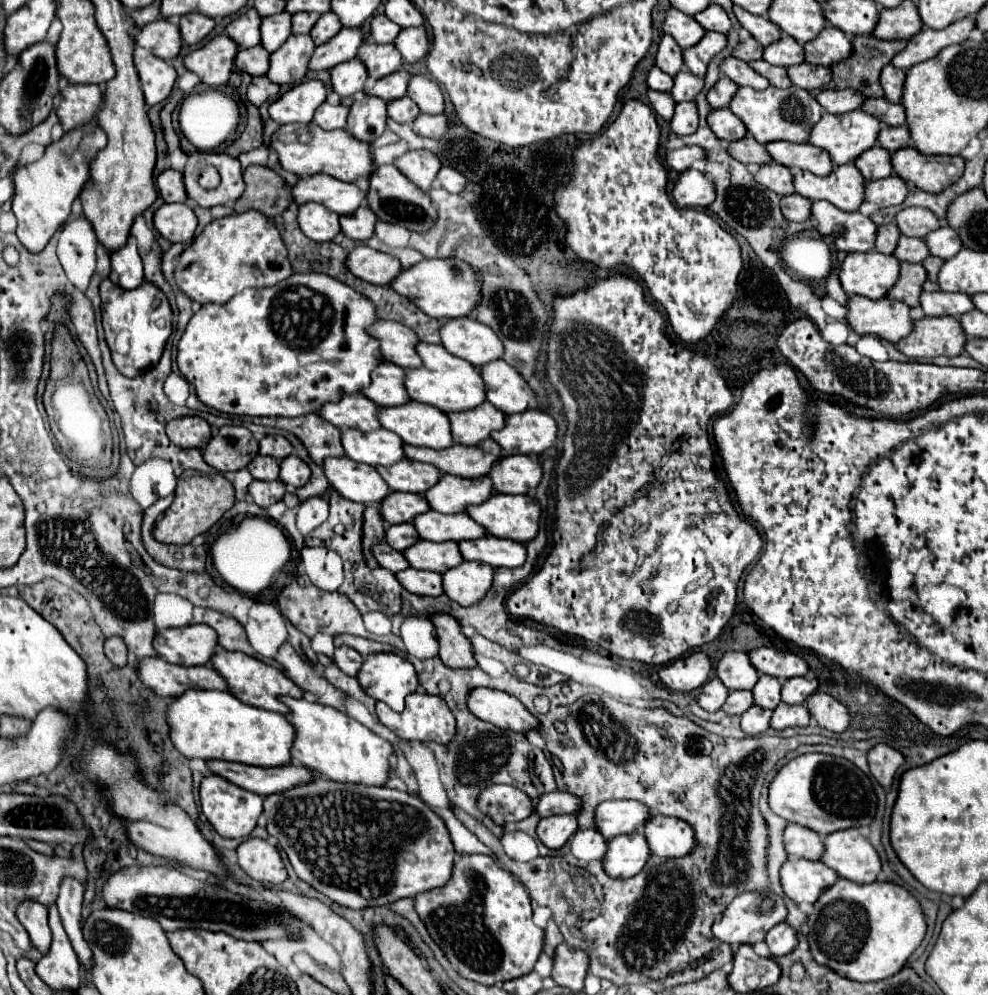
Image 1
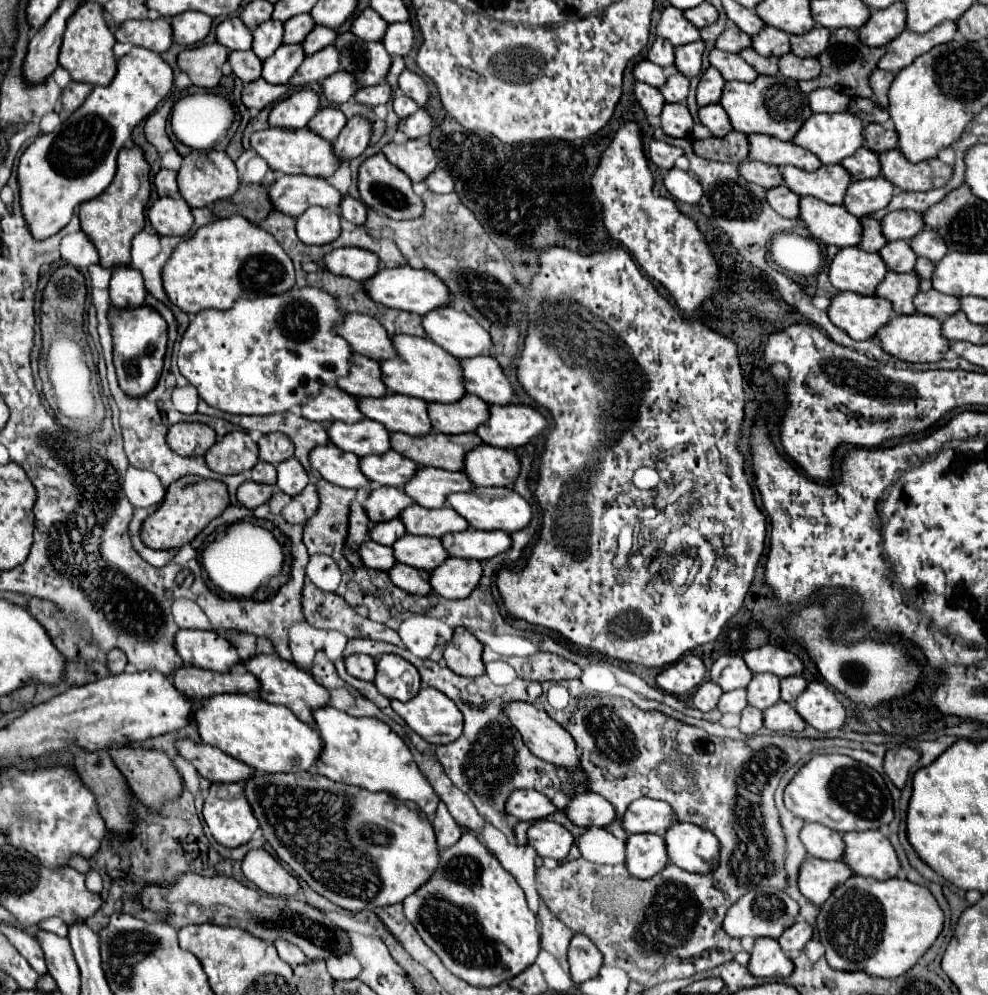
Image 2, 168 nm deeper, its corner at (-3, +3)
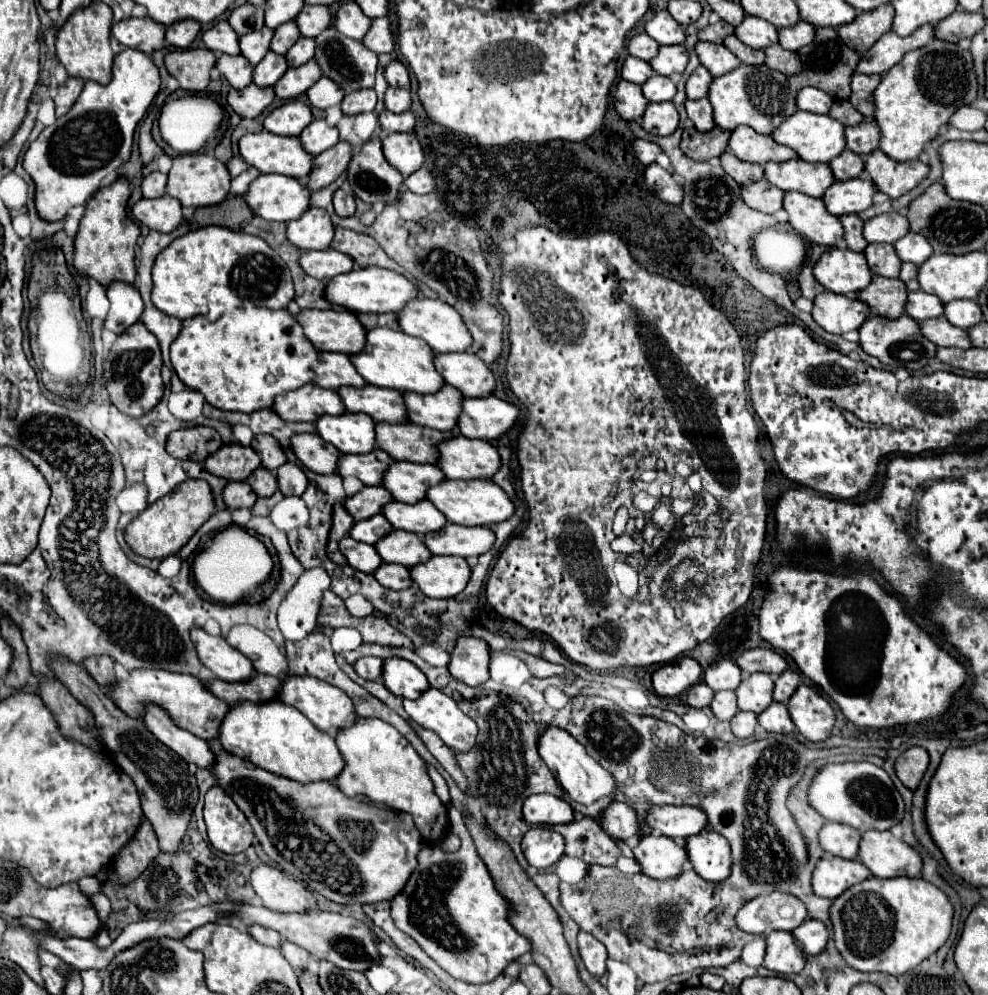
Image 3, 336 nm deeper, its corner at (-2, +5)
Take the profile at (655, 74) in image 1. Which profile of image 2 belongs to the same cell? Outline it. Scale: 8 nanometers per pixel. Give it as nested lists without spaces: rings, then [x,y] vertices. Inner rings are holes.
[[[642,60],[640,64],[636,64],[634,68],[634,76],[638,82],[646,82],[650,86],[656,86],[656,88],[662,88],[664,82],[666,82],[666,76],[664,76],[664,70],[648,60]]]

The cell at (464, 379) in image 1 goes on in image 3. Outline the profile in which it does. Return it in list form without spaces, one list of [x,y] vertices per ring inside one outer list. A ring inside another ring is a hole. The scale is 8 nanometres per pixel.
[[[373,328],[367,330],[367,344],[359,354],[349,354],[353,366],[357,372],[367,380],[367,384],[381,386],[381,388],[393,388],[393,390],[407,390],[407,392],[419,392],[419,394],[431,394],[437,392],[445,382],[435,372],[433,366],[433,350],[423,342],[421,338],[411,338],[399,330],[391,328]]]

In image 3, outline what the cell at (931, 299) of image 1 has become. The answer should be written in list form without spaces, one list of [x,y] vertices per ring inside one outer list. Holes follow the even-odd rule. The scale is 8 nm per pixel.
[[[923,290],[909,292],[905,314],[911,316],[913,320],[917,320],[917,322],[927,320],[927,318],[937,318],[937,316],[943,314],[943,304],[939,304],[937,296],[931,296]]]

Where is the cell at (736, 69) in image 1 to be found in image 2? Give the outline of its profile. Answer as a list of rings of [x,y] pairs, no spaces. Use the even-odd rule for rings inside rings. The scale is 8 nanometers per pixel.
[[[714,48],[710,52],[710,64],[716,66],[726,80],[752,82],[754,78],[758,78],[758,72],[752,66],[748,66],[748,62],[740,54],[730,54]]]

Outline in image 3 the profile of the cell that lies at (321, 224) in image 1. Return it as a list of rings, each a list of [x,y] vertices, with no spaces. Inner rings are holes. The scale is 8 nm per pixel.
[[[307,208],[301,218],[287,224],[287,240],[299,250],[325,250],[333,240],[333,224],[325,210]]]

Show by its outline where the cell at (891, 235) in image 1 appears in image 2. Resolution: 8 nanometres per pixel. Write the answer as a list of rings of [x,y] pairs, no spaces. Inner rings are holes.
[[[862,218],[862,226],[864,226],[864,234],[862,234],[860,248],[866,252],[880,252],[888,244],[882,232],[882,224],[874,218]]]

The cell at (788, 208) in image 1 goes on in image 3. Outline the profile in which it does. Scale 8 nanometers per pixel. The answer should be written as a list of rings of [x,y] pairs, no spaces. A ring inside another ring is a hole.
[[[757,180],[741,186],[743,202],[763,214],[775,214],[777,210],[781,210],[783,194],[785,192],[779,192],[779,188],[775,188],[773,184],[767,184],[767,180]]]

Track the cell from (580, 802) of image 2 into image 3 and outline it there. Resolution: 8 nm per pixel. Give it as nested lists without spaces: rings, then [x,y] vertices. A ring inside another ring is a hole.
[[[621,802],[611,804],[611,808],[603,812],[599,824],[613,840],[631,840],[635,836],[637,838],[641,836],[637,812],[629,804],[621,804]]]

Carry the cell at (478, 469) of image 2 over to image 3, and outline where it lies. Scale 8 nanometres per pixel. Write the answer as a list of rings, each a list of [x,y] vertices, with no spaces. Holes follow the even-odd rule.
[[[455,436],[453,440],[439,442],[437,468],[445,478],[469,480],[469,478],[491,478],[501,466],[497,450],[485,440],[467,440]]]

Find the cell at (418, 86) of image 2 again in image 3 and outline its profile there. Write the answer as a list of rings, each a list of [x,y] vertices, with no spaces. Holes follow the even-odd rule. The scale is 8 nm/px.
[[[399,60],[389,62],[385,66],[385,70],[383,70],[383,76],[389,82],[389,86],[393,86],[393,88],[409,88],[409,84],[411,84],[409,72],[407,72],[407,68]]]

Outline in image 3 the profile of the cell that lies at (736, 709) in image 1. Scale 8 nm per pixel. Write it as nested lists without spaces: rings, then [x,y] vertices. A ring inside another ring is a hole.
[[[717,692],[711,700],[711,712],[717,720],[731,720],[739,712],[735,692]]]

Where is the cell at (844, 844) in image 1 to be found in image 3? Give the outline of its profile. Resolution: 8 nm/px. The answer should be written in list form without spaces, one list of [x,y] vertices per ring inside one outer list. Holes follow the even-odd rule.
[[[865,832],[859,848],[859,860],[877,878],[913,878],[919,876],[923,868],[921,854],[903,840],[897,840],[891,832]]]

